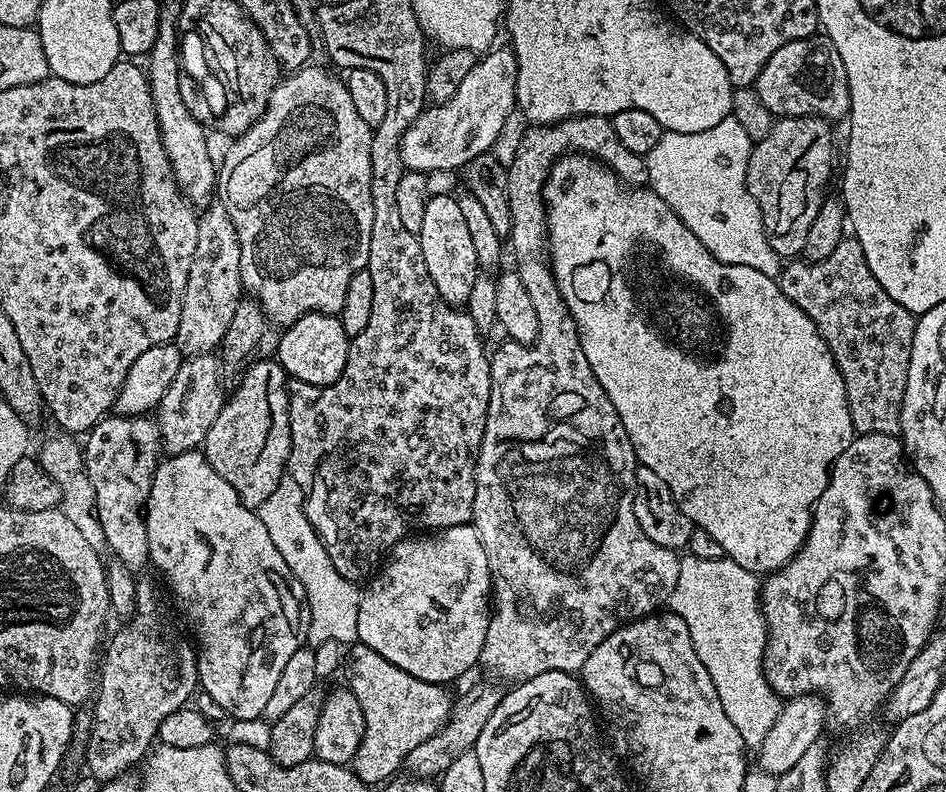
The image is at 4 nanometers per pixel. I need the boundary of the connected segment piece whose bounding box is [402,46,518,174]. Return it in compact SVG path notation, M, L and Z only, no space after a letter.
M500 46L493 47L483 53L477 59L473 68L466 74L466 79L458 85L458 90L446 101L445 104L425 107L420 116L406 130L402 138L402 162L405 169L410 172L452 172L463 169L474 158L478 158L484 152L492 152L495 149L496 139L504 132L512 111L517 111L516 103L516 56L511 50L500 49Z

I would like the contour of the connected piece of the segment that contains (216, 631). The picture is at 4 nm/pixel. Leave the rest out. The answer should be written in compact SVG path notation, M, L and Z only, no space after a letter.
M197 450L195 452L183 452L182 454L168 454L163 457L157 463L156 473L152 479L152 485L150 486L150 494L148 495L148 507L144 510L144 521L146 522L146 534L150 538L150 554L148 559L150 561L151 567L157 568L162 575L168 579L168 584L172 587L172 592L176 595L175 603L178 605L180 603L179 611L182 613L184 611L184 616L188 620L193 620L196 623L196 636L194 635L194 644L196 647L196 665L198 666L198 674L200 675L199 687L206 694L210 694L211 697L215 699L222 706L223 710L227 713L229 717L233 720L260 720L264 715L266 710L266 701L270 698L270 694L274 691L274 685L278 683L278 678L282 674L282 670L286 666L286 661L290 659L290 654L294 654L292 648L292 628L288 628L288 620L284 620L284 600L280 600L280 596L284 596L284 592L280 592L280 584L284 584L284 580L280 580L280 576L284 576L284 568L286 562L282 562L282 554L278 554L278 546L274 546L274 542L270 538L270 534L266 530L266 526L262 526L259 515L253 509L247 508L244 503L238 498L238 494L234 490L234 486L230 486L230 482L226 482L226 478L222 478L222 474L218 474L214 470L214 466L210 466L210 462L205 458L203 451Z

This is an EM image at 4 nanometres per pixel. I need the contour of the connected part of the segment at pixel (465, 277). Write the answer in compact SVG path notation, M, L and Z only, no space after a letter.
M429 195L426 202L426 215L422 217L422 230L418 235L426 270L430 270L430 278L434 286L438 286L438 294L442 294L442 298L450 305L467 305L470 290L474 290L478 265L474 245L455 195Z

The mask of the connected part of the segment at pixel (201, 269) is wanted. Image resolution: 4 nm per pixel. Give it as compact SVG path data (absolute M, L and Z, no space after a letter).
M209 203L198 219L198 246L194 246L194 262L190 262L190 274L186 278L186 290L182 294L182 318L178 322L174 341L185 357L212 354L221 347L223 335L233 321L234 310L237 309L243 292L244 283L240 273L240 246L236 227L228 211L224 209L223 203Z

